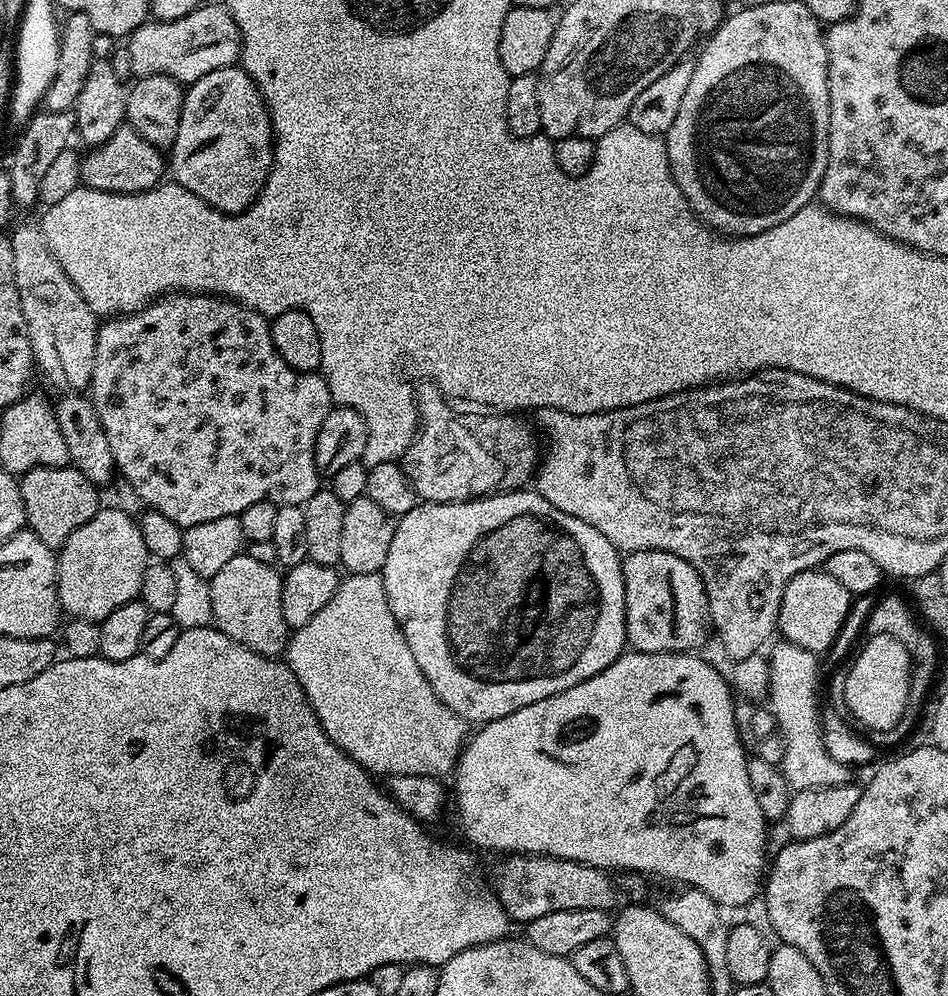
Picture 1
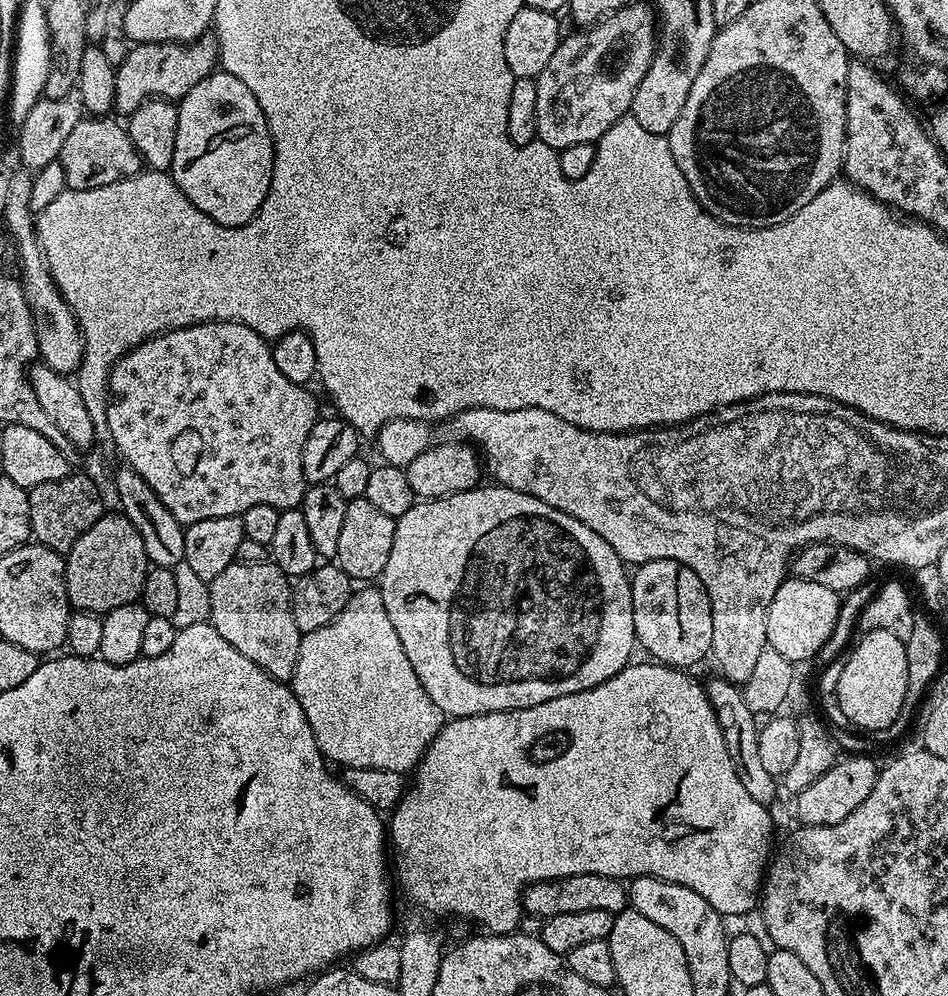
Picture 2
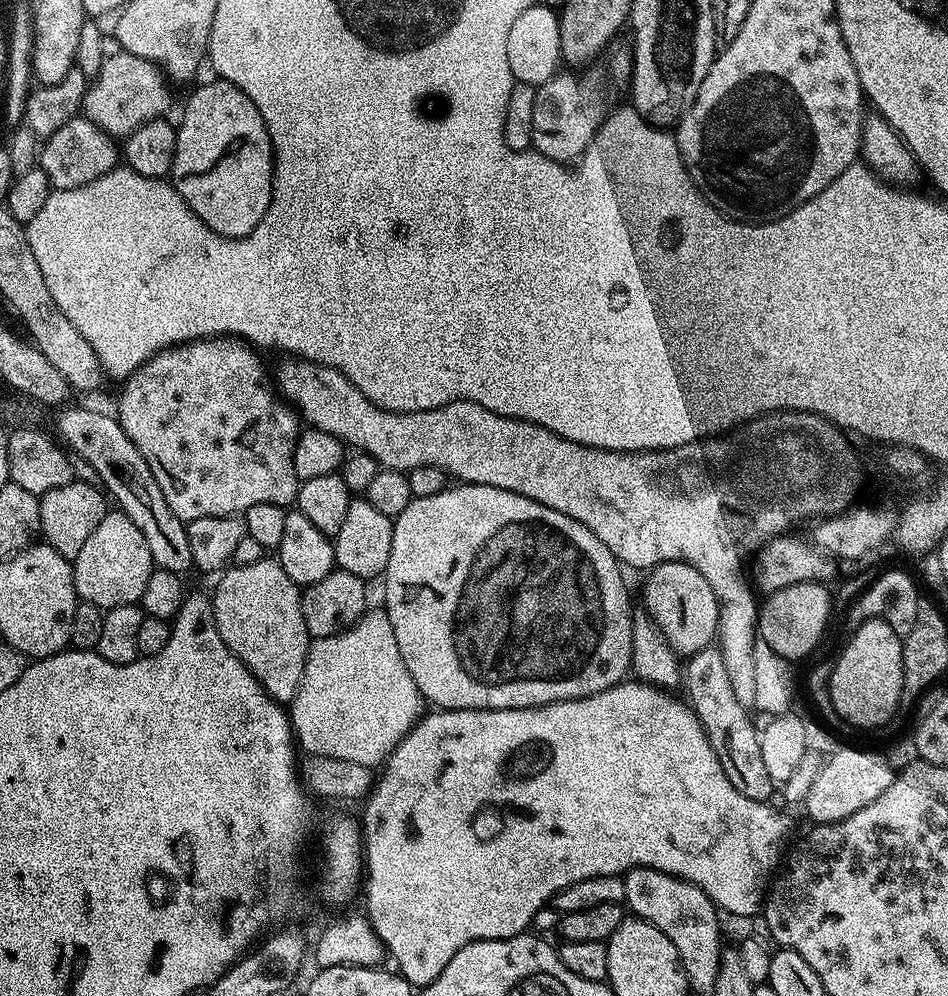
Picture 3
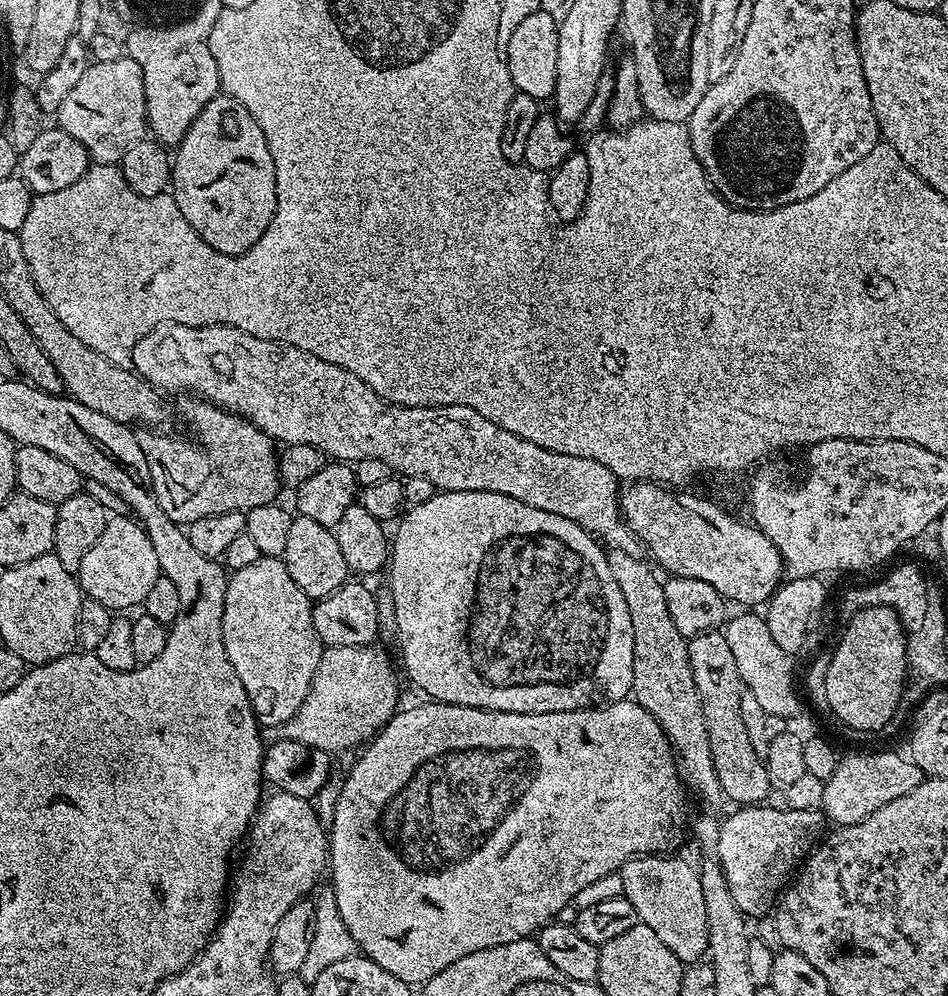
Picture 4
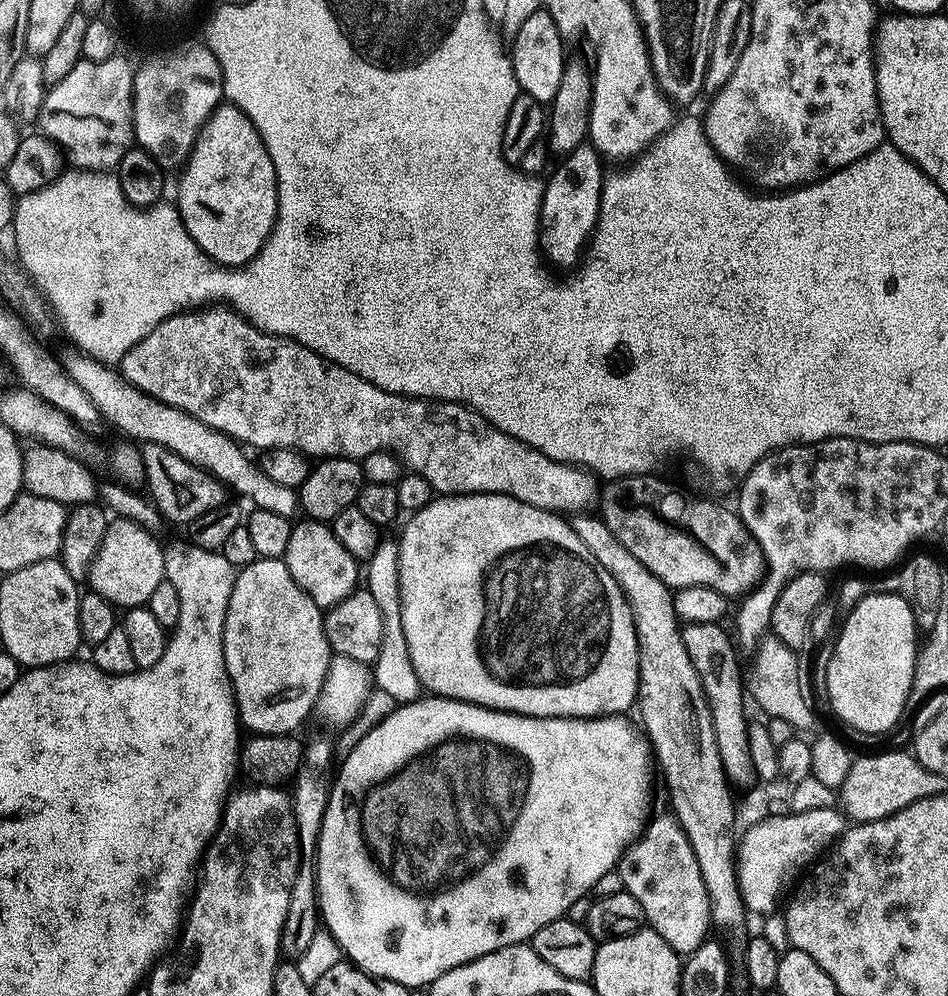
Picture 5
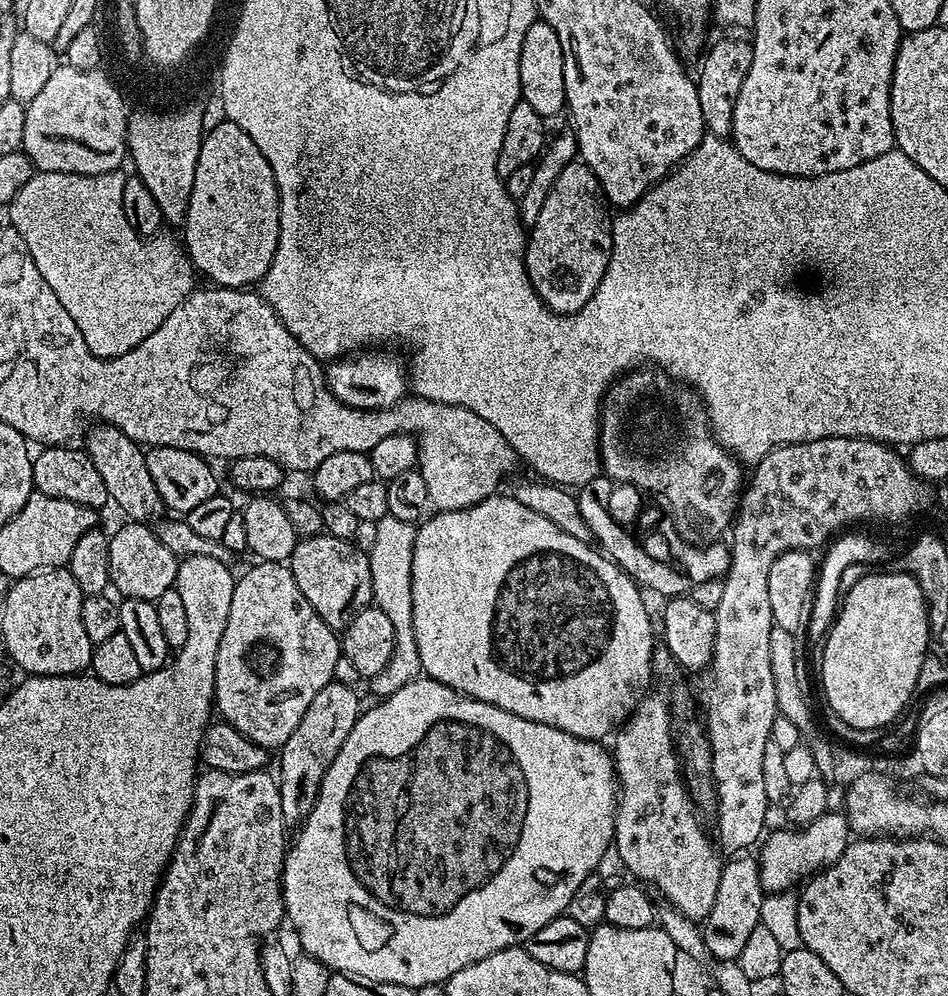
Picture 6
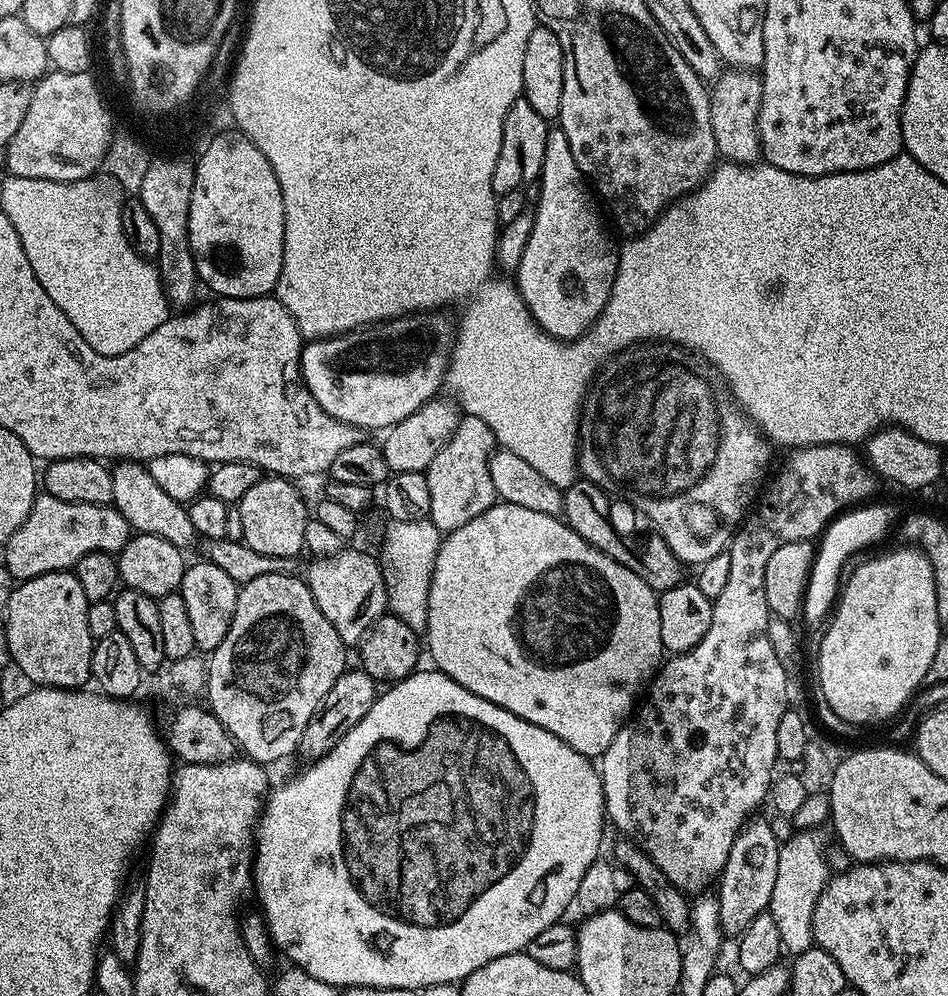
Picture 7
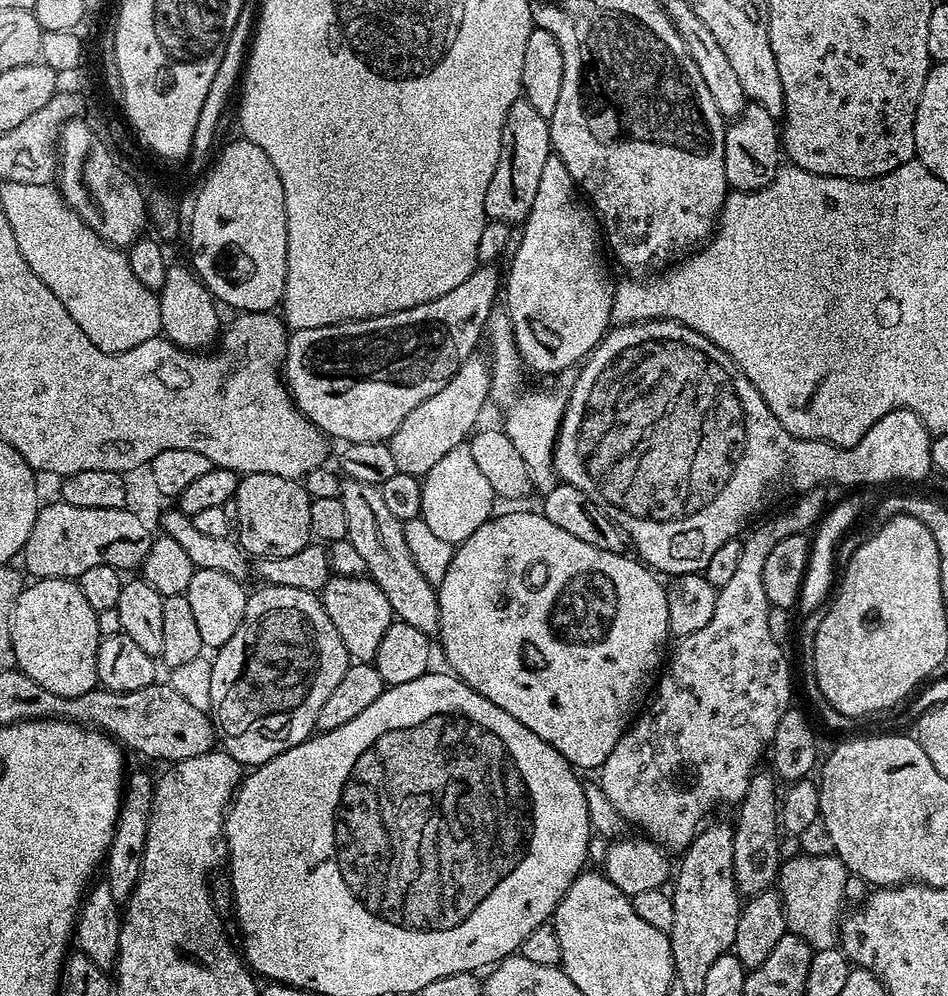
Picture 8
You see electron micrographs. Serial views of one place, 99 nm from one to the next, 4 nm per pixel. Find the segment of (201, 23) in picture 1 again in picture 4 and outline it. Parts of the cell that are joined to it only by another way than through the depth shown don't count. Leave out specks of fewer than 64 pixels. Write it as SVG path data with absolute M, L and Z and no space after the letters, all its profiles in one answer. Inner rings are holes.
M125 54L114 62L92 62L78 78L78 86L66 94L54 120L82 146L97 164L119 165L126 146L145 139L148 128L146 90L140 63Z

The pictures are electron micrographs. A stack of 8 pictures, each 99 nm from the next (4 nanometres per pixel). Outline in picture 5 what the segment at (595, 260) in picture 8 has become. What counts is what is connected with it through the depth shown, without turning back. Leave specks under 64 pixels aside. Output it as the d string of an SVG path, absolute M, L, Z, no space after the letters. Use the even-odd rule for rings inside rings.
M588 142L581 144L578 150L563 157L557 164L560 165L556 173L544 184L544 198L540 201L538 247L547 263L549 260L560 268L572 268L576 263L581 263L586 245L591 241L600 219L600 195L604 189L606 172L600 169L600 153Z

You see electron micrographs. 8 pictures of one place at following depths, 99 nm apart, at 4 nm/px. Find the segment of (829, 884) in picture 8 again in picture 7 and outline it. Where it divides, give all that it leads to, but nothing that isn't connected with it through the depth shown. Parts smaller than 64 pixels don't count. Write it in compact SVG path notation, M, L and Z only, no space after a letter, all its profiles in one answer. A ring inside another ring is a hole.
M798 830L788 841L781 843L777 879L766 909L778 927L783 949L792 956L813 947L814 906L830 879L827 855L816 835L818 834L812 830Z

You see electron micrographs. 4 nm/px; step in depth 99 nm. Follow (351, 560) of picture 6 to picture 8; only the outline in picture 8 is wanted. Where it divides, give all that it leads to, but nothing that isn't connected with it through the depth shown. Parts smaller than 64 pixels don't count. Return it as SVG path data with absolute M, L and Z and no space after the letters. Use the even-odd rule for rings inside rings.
M367 575L329 576L326 586L319 593L322 606L330 622L334 622L338 634L342 637L342 646L346 646L349 657L356 662L375 661L378 645L392 625L394 613L386 594Z

